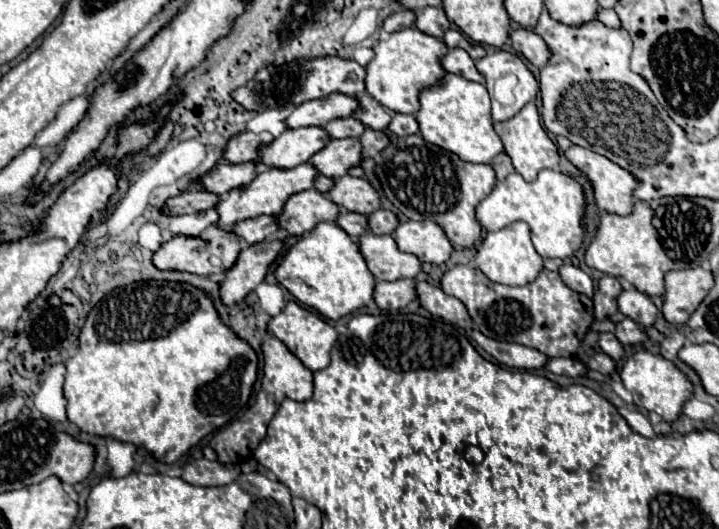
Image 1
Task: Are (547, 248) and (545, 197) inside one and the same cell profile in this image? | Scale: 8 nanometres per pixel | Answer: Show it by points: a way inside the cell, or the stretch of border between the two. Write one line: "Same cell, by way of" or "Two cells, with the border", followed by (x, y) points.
Same cell, by way of (555, 227)

